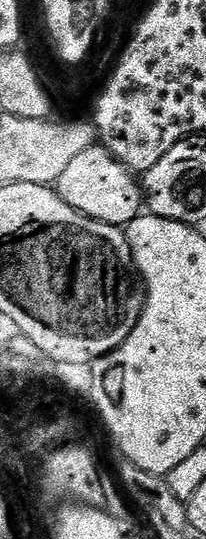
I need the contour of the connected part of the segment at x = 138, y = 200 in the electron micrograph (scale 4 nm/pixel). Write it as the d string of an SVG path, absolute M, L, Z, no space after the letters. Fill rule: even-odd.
M99 144L79 153L67 165L66 172L55 182L54 189L56 193L62 196L62 200L66 200L66 204L70 204L70 208L82 212L88 218L93 218L99 222L105 222L111 226L119 226L121 228L126 228L135 218L139 218L142 213L142 207L145 205L142 186L138 181L137 175L125 169L124 165L109 150L104 149Z

